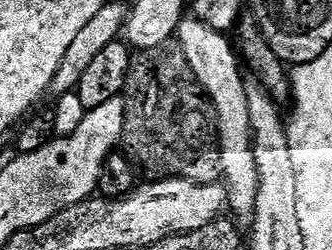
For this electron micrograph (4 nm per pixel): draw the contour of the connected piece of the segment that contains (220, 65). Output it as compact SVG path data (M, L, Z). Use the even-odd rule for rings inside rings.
M193 16L182 17L175 38L181 43L183 52L191 64L191 72L195 72L199 84L205 90L205 95L213 104L213 111L217 114L223 185L229 192L228 209L234 210L238 214L236 215L238 219L252 219L259 192L259 172L253 151L251 120L247 112L247 82L241 79L243 66L242 63L241 66L237 63L238 51L235 46L233 51L233 46L224 33L213 30L208 24L198 21Z

